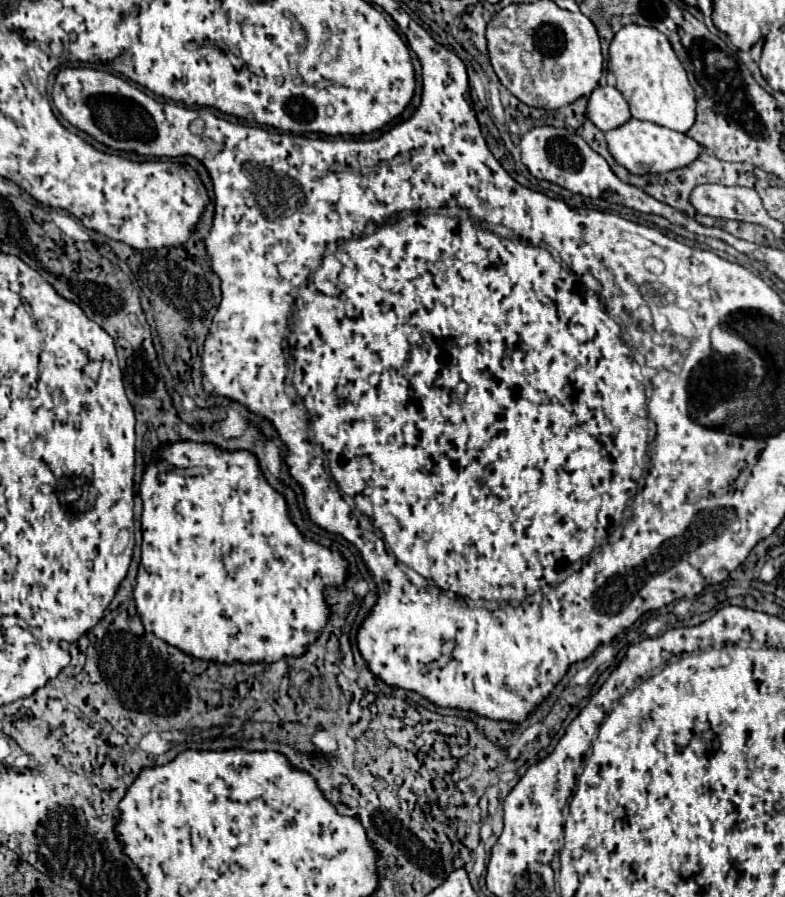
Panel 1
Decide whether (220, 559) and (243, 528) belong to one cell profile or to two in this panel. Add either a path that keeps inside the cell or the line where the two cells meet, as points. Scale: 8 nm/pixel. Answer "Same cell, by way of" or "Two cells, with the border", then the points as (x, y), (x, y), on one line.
Same cell, by way of (222, 538)

